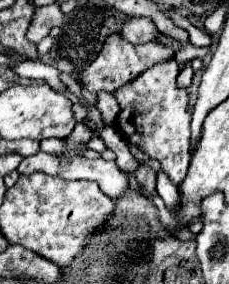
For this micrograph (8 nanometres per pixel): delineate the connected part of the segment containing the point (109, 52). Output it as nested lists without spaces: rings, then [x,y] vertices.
[[[111,35],[99,57],[79,73],[79,83],[89,91],[89,93],[101,93],[101,91],[107,91],[113,95],[113,91],[117,87],[123,87],[125,83],[129,83],[129,79],[135,79],[137,75],[141,75],[141,71],[147,71],[149,67],[157,65],[157,63],[163,63],[163,61],[169,61],[175,57],[175,51],[173,47],[165,47],[163,43],[147,43],[147,45],[131,45],[129,41],[125,41],[121,35]]]

